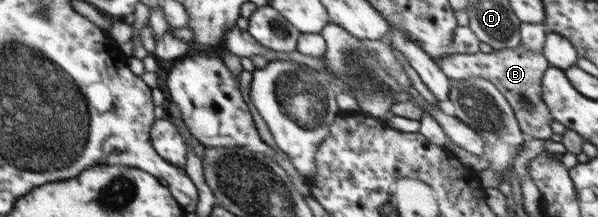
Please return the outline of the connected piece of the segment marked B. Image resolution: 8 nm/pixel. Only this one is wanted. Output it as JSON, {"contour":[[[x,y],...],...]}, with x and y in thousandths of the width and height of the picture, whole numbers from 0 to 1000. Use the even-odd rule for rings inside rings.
{"contour":[[[868,207],[861,226],[824,230],[821,244],[801,230],[789,249],[754,244],[746,258],[727,281],[747,359],[754,373],[771,373],[804,355],[821,373],[853,475],[873,613],[881,636],[920,641],[925,618],[921,562],[926,558],[926,539],[906,452],[906,359],[920,295],[908,244]]]}

